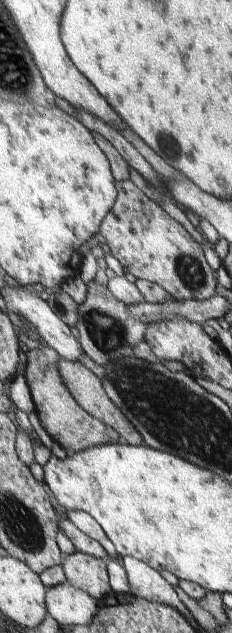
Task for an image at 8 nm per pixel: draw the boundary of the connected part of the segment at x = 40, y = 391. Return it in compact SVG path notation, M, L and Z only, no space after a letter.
M40 341L31 346L25 346L25 353L25 376L37 408L36 415L42 428L46 430L45 432L65 450L67 456L72 456L77 452L82 452L82 450L88 450L93 446L122 442L120 433L115 428L104 424L104 421L98 420L96 416L92 416L72 396L72 392L68 390L68 386L61 379L60 368L58 368L62 356L54 348Z

